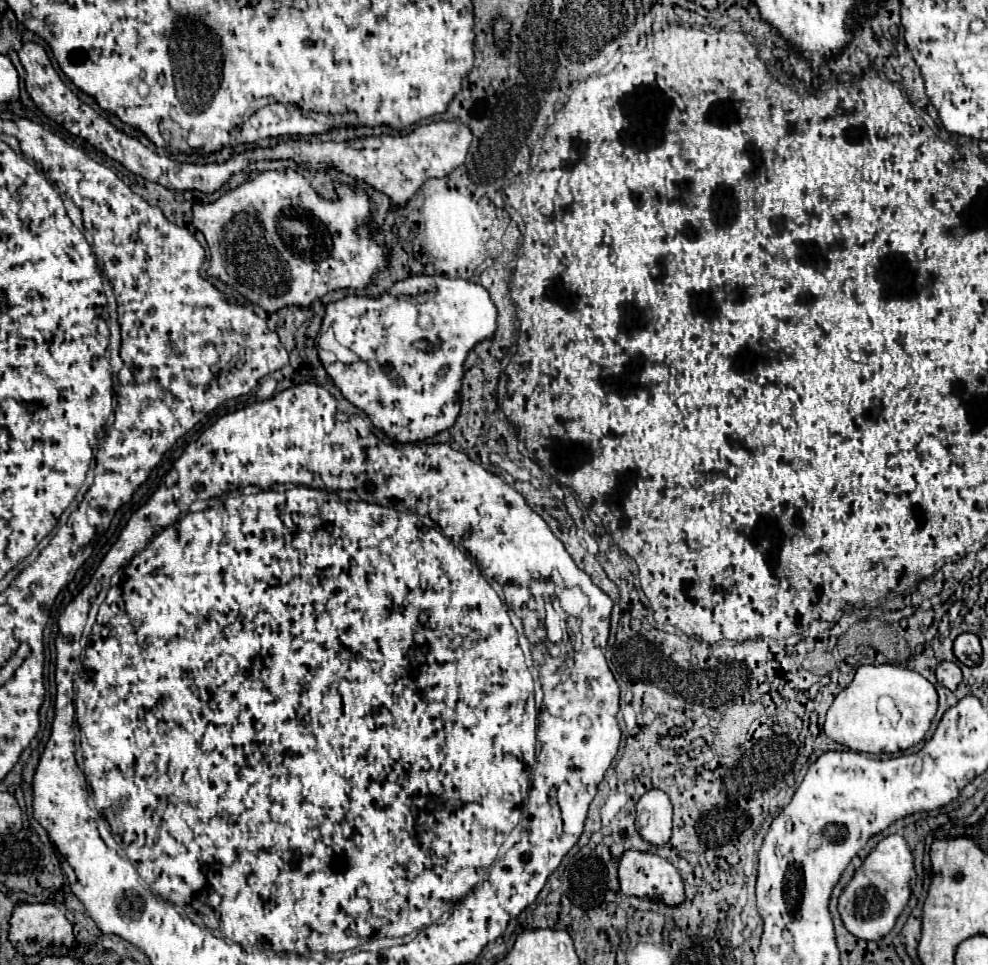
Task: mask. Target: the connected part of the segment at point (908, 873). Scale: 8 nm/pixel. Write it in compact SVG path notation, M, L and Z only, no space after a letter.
M900 835L884 837L872 851L866 855L862 865L854 871L850 883L838 899L838 913L844 927L858 939L882 939L892 931L898 915L910 899L910 881L916 877L912 865L912 853Z

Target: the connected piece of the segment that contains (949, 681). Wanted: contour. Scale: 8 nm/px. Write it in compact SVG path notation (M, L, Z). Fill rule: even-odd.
M942 661L938 665L938 669L936 669L936 679L938 679L940 685L948 687L950 691L954 691L956 685L962 681L962 671L960 671L960 667L956 663Z

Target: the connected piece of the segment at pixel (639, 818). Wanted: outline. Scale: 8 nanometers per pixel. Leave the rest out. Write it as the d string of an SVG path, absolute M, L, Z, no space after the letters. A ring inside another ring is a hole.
M660 789L646 791L636 805L636 827L652 845L664 845L672 833L672 803Z

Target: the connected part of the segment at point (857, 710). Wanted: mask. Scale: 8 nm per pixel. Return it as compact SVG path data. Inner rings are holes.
M862 665L854 681L836 695L834 703L826 715L826 735L846 745L858 753L898 753L916 743L920 743L930 729L930 721L934 719L938 709L938 695L930 681L926 681L916 671L910 671L900 665ZM884 697L892 697L898 707L898 719L890 721L886 717L886 709L880 707Z

